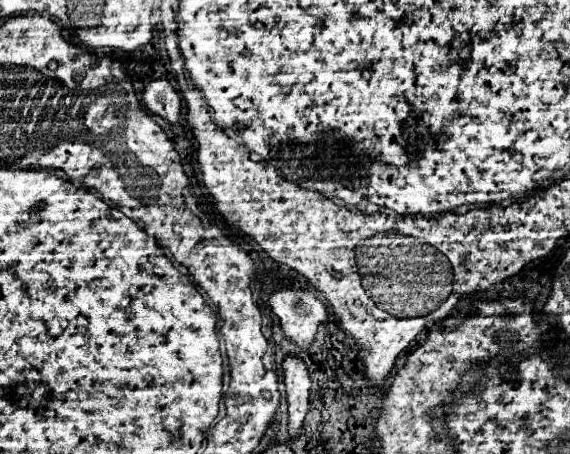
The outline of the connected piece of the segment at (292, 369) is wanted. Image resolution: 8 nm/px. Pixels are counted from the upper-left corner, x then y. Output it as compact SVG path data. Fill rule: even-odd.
M287 357L283 361L283 377L289 403L289 435L297 437L309 411L311 379L305 363L299 357Z

